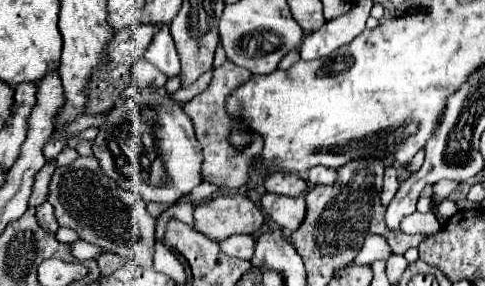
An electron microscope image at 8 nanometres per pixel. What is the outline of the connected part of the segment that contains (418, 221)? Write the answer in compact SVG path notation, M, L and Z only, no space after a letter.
M414 212L404 222L400 222L400 230L408 234L436 234L440 230L440 222L432 212Z

